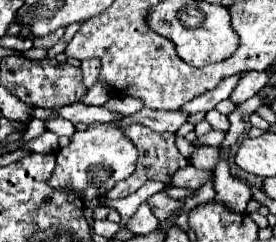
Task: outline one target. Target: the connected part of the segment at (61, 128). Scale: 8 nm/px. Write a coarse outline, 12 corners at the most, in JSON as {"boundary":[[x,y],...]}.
{"boundary":[[60,116],[48,118],[46,128],[58,136],[76,132],[70,120]]}

